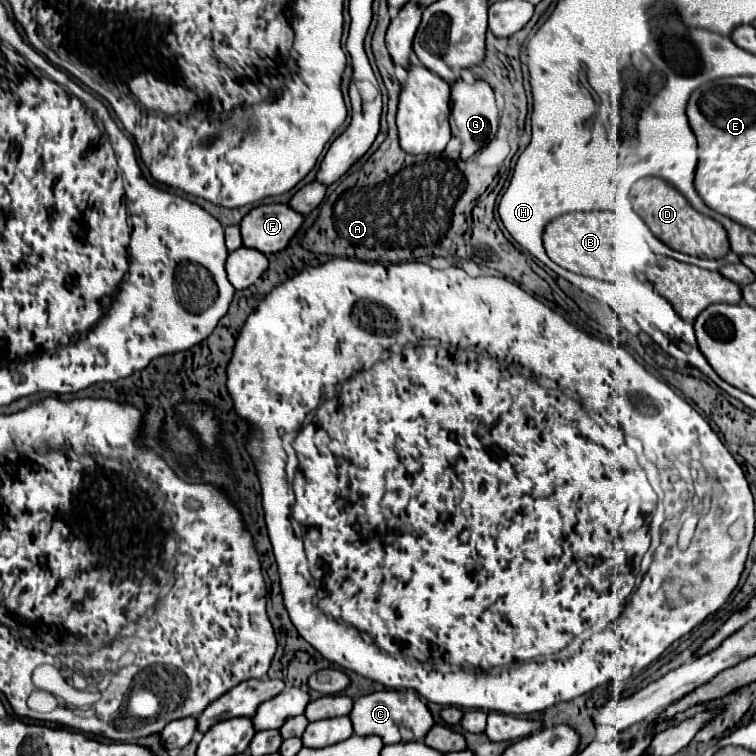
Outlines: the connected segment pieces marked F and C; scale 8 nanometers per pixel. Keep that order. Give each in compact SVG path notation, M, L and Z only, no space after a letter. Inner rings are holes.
M272 203L252 209L242 219L244 247L258 249L266 255L284 251L296 231L302 227L304 215L290 209L290 205Z
M386 689L364 695L356 699L350 717L356 735L378 735L386 745L402 741L400 727L410 727L414 731L414 741L424 741L424 735L434 727L432 713L412 689Z

